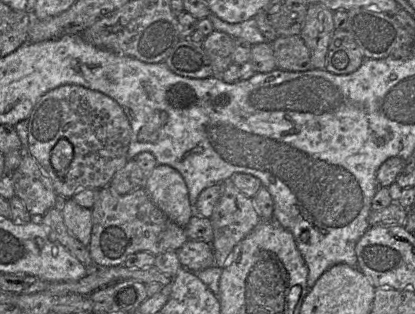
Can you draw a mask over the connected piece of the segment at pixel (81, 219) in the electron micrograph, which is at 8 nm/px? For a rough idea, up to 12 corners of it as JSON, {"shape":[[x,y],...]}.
{"shape":[[72,198],[60,201],[67,230],[88,247],[92,212]]}

